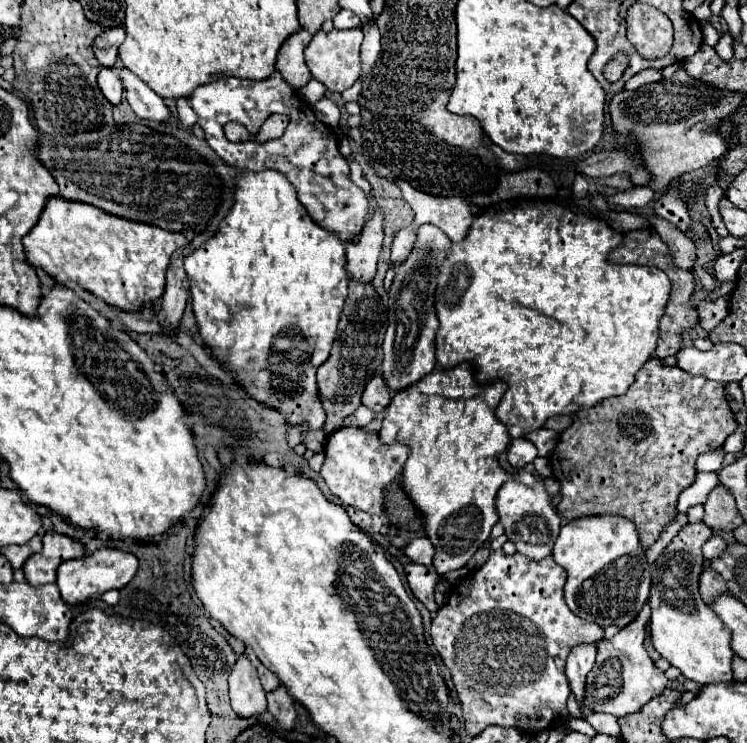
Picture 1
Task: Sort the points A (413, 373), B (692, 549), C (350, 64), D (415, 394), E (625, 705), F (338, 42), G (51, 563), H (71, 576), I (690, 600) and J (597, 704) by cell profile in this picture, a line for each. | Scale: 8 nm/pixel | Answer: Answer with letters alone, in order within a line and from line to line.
A
B I
C F
D
E J
G
H

